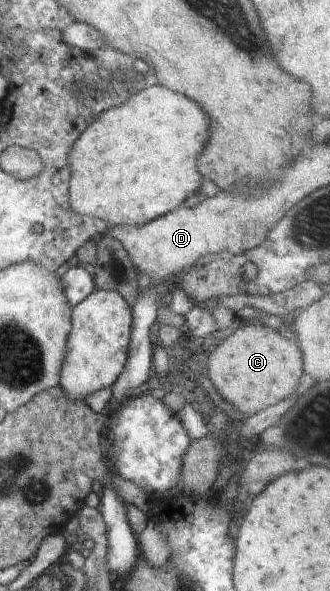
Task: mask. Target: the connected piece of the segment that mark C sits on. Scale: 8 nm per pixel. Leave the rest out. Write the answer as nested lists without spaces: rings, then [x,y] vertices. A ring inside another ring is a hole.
[[[241,325],[208,355],[208,376],[220,396],[242,412],[256,412],[290,396],[302,378],[302,356],[290,342],[272,327]]]

